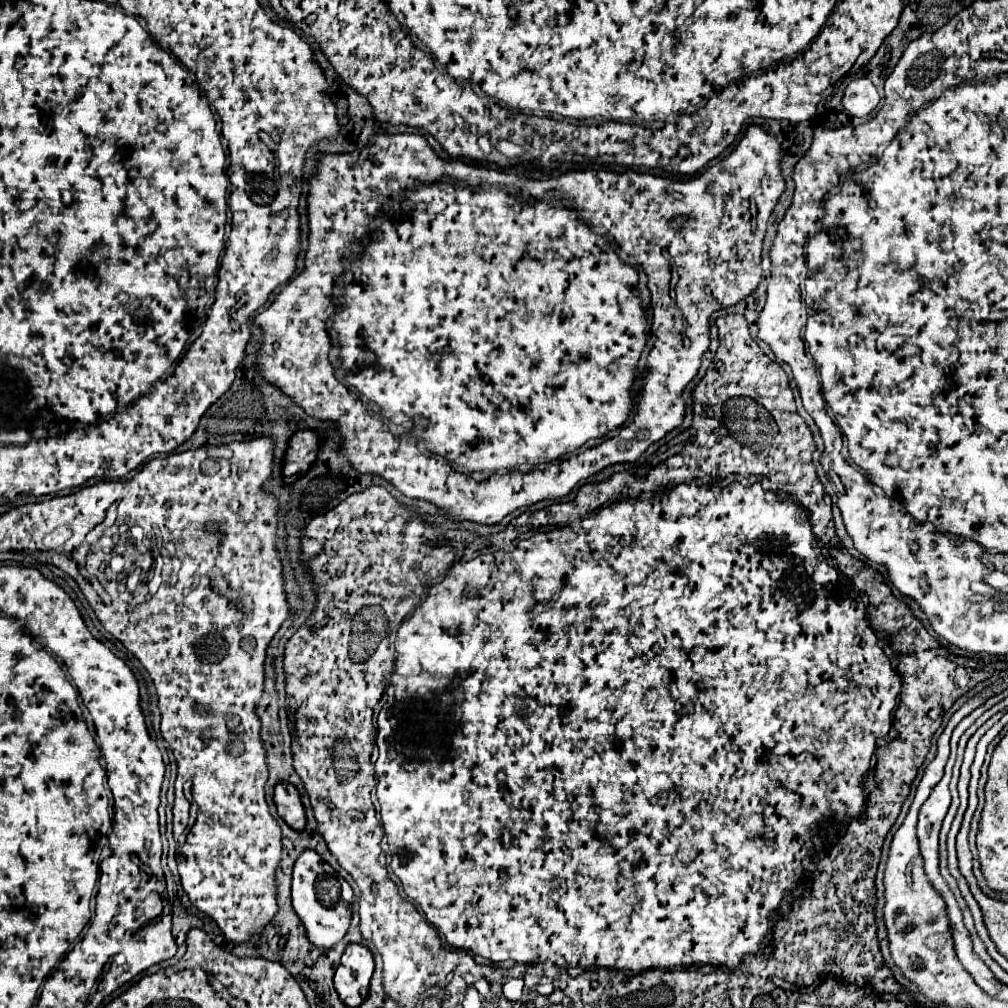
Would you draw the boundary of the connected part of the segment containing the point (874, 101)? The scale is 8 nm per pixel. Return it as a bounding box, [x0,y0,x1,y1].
[842,79,880,117]

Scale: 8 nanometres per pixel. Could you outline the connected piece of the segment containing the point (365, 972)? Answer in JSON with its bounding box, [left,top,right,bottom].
[334,943,374,1007]

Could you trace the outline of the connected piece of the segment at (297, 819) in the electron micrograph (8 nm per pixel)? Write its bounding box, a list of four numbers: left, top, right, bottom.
[274,781,306,831]

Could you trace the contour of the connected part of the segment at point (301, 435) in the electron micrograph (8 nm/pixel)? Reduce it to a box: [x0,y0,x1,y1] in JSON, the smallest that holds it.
[282,431,318,483]

